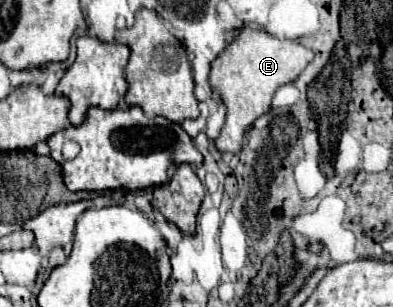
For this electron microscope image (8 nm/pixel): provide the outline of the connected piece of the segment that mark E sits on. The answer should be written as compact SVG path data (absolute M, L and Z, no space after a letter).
M245 26L243 30L239 30L239 34L225 48L225 52L217 56L209 74L213 88L217 90L217 94L221 96L227 108L225 126L219 138L215 140L217 150L221 154L239 152L243 146L245 132L261 114L269 112L275 90L287 82L293 82L311 60L313 60L313 52L295 40L279 40L251 26Z

